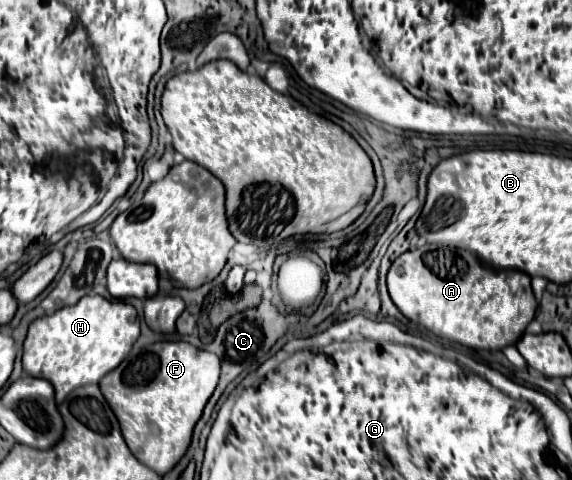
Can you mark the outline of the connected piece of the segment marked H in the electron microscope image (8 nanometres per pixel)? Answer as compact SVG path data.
M86 296L78 304L62 308L50 316L42 316L34 320L28 328L28 336L24 342L24 354L22 354L22 366L24 372L28 372L34 378L42 378L52 382L56 392L56 402L60 404L74 388L84 384L96 384L104 374L114 370L130 352L132 344L140 336L140 320L134 306L124 302L110 302L102 296Z

